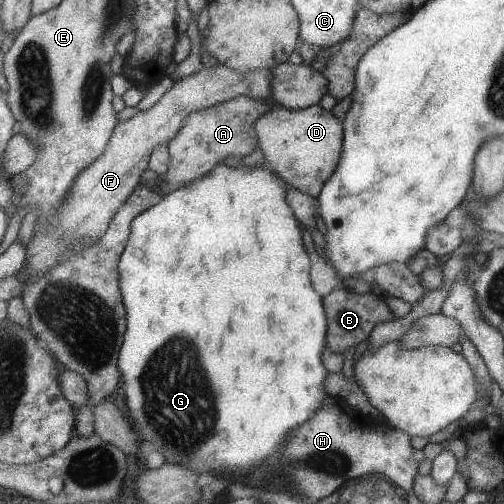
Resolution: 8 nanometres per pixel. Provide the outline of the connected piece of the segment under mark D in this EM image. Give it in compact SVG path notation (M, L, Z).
M272 103L272 109L256 121L254 131L265 165L291 188L316 198L339 160L339 148L343 148L341 122L331 116L331 111L319 105L293 110Z

